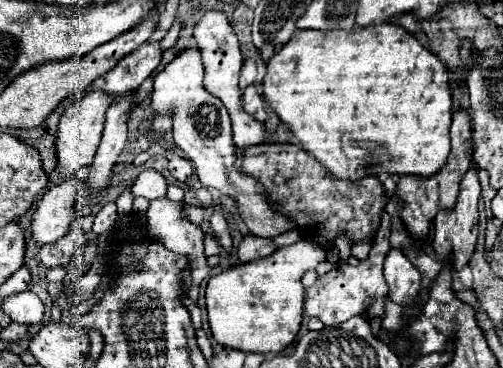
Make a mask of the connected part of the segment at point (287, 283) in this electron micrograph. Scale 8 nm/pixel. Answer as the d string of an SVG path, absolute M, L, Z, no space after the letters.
M300 240L292 246L278 248L268 258L260 258L254 262L238 264L222 274L216 274L208 280L206 286L206 308L208 308L208 322L212 336L218 344L224 344L228 348L236 348L242 352L280 352L284 350L298 334L300 322L302 322L302 304L304 304L304 286L302 276L308 270L314 270L320 262L326 260L326 252L312 242Z

